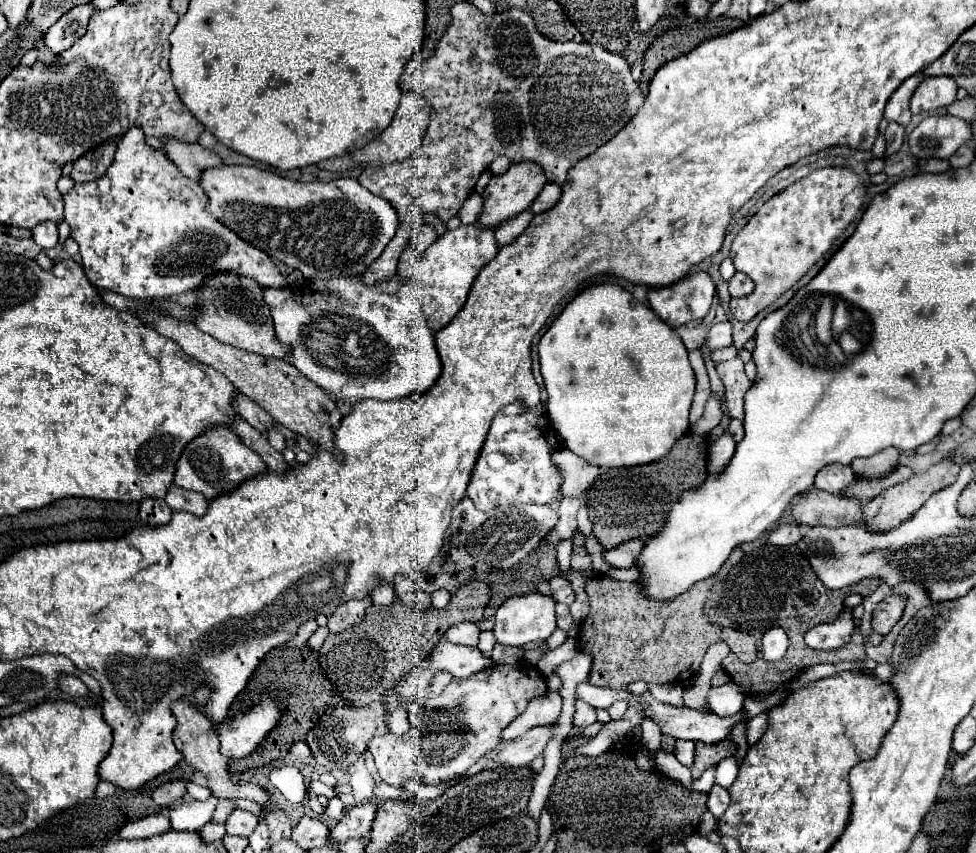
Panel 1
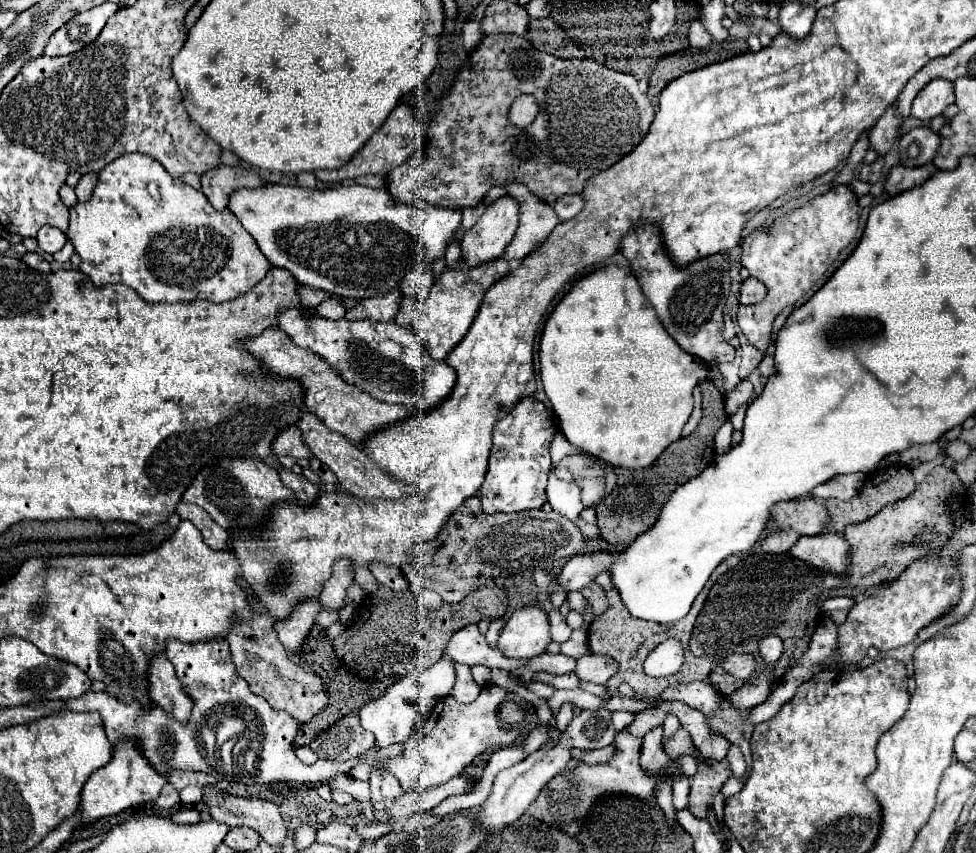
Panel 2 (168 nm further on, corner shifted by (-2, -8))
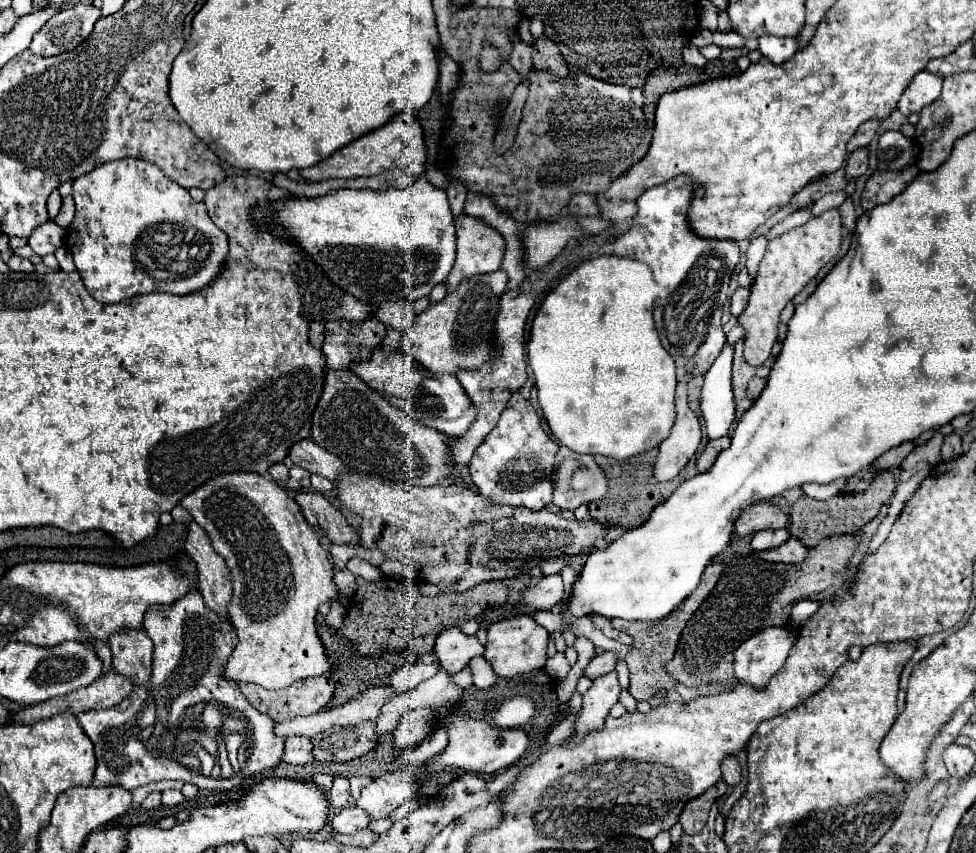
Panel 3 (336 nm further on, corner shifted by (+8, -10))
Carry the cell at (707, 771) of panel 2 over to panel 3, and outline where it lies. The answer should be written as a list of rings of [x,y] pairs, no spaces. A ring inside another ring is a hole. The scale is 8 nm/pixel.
[[[707,790],[701,796],[691,798],[683,808],[679,822],[683,824],[683,830],[687,834],[699,834],[703,830],[703,826],[707,824],[707,816],[711,810],[711,804],[717,800],[719,796],[715,796],[715,790]]]

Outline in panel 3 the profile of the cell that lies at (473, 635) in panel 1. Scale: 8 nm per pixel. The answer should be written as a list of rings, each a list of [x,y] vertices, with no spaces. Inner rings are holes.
[[[459,628],[443,630],[435,642],[435,654],[441,666],[451,674],[463,670],[473,656],[481,656],[483,652],[485,646],[477,640],[477,636],[467,636]]]

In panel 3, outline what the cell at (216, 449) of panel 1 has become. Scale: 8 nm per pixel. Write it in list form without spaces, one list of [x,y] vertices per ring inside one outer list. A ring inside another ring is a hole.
[[[231,472],[207,480],[181,500],[181,506],[209,534],[213,548],[227,560],[233,574],[233,600],[229,604],[231,622],[237,630],[237,646],[229,656],[225,676],[235,682],[255,682],[269,690],[291,686],[295,680],[321,676],[331,670],[325,648],[315,632],[317,608],[337,596],[333,580],[333,560],[319,544],[317,534],[305,522],[301,508],[271,478],[255,472]]]

